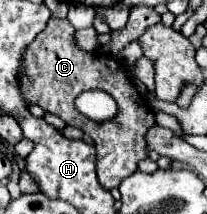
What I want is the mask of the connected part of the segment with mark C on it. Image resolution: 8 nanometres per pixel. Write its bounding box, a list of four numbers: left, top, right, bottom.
[19,17,155,191]

